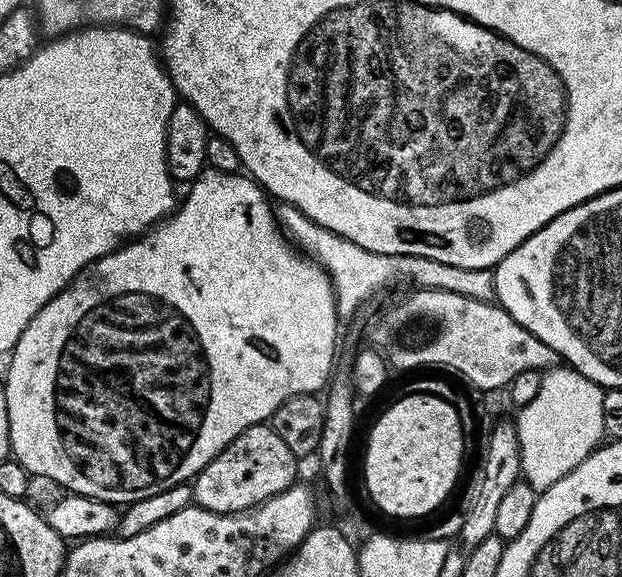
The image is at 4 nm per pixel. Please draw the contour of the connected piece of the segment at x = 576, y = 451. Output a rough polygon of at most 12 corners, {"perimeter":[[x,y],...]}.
{"perimeter":[[554,367],[515,418],[523,480],[550,489],[602,444],[603,390]]}

